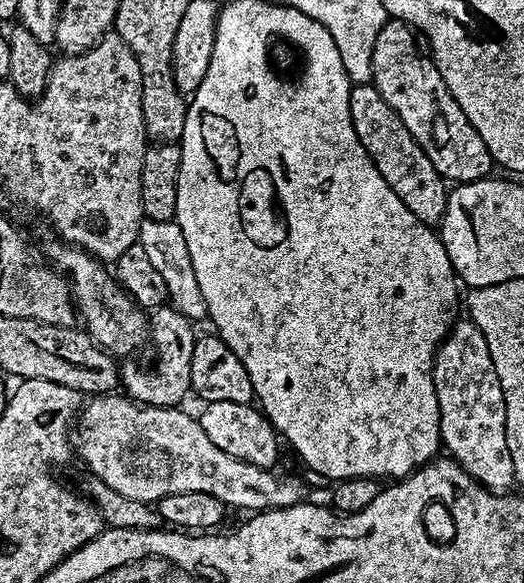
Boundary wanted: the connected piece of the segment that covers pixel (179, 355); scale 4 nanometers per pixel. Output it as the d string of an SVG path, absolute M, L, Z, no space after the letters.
M167 304L158 307L148 318L148 342L154 345L154 354L158 359L154 362L154 375L151 378L125 379L124 386L129 397L143 406L172 406L175 408L183 405L186 394L191 393L190 373L192 372L192 348L196 331L195 323L185 318L179 310Z

